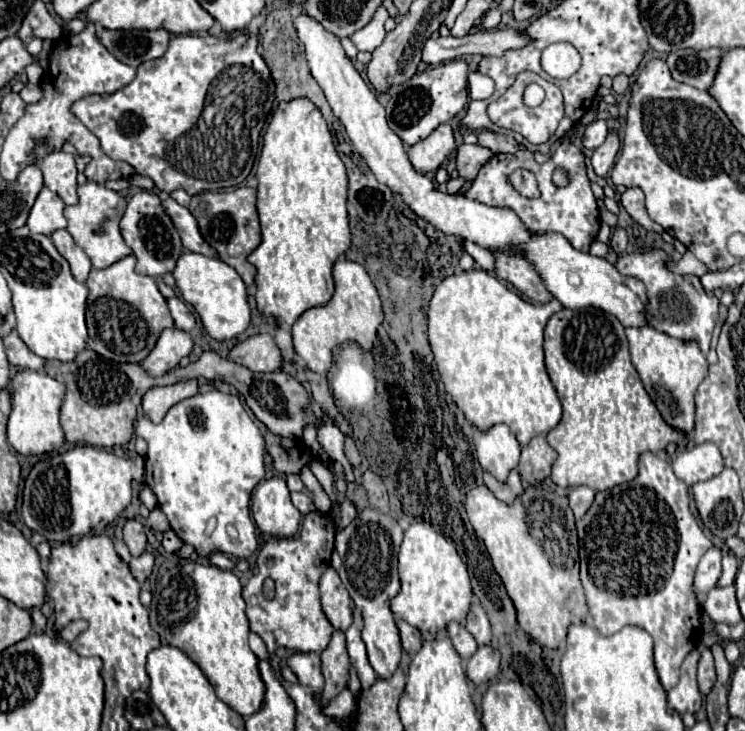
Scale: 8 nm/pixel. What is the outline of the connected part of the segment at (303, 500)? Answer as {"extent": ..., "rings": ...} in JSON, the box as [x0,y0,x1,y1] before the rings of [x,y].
{"extent":[290,491,316,515],"rings":[[[306,491],[290,493],[290,497],[292,497],[294,507],[296,507],[302,515],[306,515],[306,513],[310,513],[310,511],[314,511],[314,509],[316,509],[316,507],[314,507],[314,503],[312,503],[312,497],[310,497]]]}

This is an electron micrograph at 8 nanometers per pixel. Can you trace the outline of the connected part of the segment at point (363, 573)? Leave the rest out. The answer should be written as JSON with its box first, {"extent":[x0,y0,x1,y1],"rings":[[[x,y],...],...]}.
{"extent":[336,509,404,679],"rings":[[[364,509],[348,527],[344,527],[336,535],[336,551],[342,559],[342,569],[346,573],[344,585],[364,619],[362,641],[368,649],[368,661],[376,675],[384,679],[388,679],[398,669],[402,657],[400,631],[390,611],[390,599],[400,593],[398,549],[402,543],[402,533],[404,531],[398,525],[396,517],[386,515],[378,509]]]}

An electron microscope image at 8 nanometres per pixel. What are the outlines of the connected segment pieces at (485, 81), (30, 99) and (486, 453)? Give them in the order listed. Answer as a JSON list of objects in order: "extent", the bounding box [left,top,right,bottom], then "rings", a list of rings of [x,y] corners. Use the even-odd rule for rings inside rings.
[{"extent":[468,73,494,99],"rings":[[[480,73],[468,75],[468,95],[470,99],[488,99],[494,93],[494,81]]]},{"extent":[20,83,42,103],"rings":[[[28,83],[28,85],[20,91],[20,97],[22,97],[26,103],[36,103],[36,101],[42,97],[42,95],[40,95],[40,87]]]},{"extent":[474,425,520,481],"rings":[[[494,425],[486,433],[474,429],[474,445],[482,469],[494,475],[498,481],[506,481],[508,473],[516,469],[520,445],[506,425]]]}]

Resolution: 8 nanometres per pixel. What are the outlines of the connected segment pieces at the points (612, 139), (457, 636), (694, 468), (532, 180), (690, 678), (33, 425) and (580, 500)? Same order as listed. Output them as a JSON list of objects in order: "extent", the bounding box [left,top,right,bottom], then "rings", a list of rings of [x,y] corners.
[{"extent":[592,135,620,177],"rings":[[[608,135],[606,141],[594,149],[594,155],[592,155],[592,167],[594,167],[594,173],[598,177],[604,177],[608,173],[608,169],[614,165],[616,161],[616,155],[620,151],[620,137],[618,135]]]},{"extent":[448,621,478,661],"rings":[[[452,621],[448,625],[448,635],[450,635],[450,641],[452,641],[456,653],[462,657],[462,661],[466,661],[468,657],[472,657],[474,651],[478,649],[474,637],[460,623],[456,623],[456,621]]]},{"extent":[672,443,724,487],"rings":[[[714,443],[694,445],[678,453],[678,457],[672,463],[674,473],[680,481],[684,481],[688,487],[692,487],[698,481],[706,481],[714,477],[724,469],[722,455]]]},{"extent":[508,169,538,197],"rings":[[[516,169],[508,175],[510,185],[514,185],[514,189],[518,189],[518,193],[522,193],[524,197],[538,197],[538,183],[534,173],[530,173],[528,169]]]},{"extent":[668,651,702,715],"rings":[[[692,651],[680,667],[682,675],[678,685],[668,691],[668,707],[678,711],[680,715],[696,713],[702,705],[702,695],[696,685],[696,663],[698,663],[698,651]]]},{"extent":[8,371,64,455],"rings":[[[20,371],[12,379],[12,413],[8,419],[8,443],[20,455],[42,455],[64,445],[64,431],[58,421],[60,405],[64,401],[64,385],[40,371]]]},{"extent":[568,485,594,521],"rings":[[[584,485],[574,487],[568,495],[568,501],[570,501],[570,509],[572,509],[576,521],[580,521],[586,515],[586,511],[590,509],[592,501],[594,501],[594,491],[590,487],[584,487]]]}]

